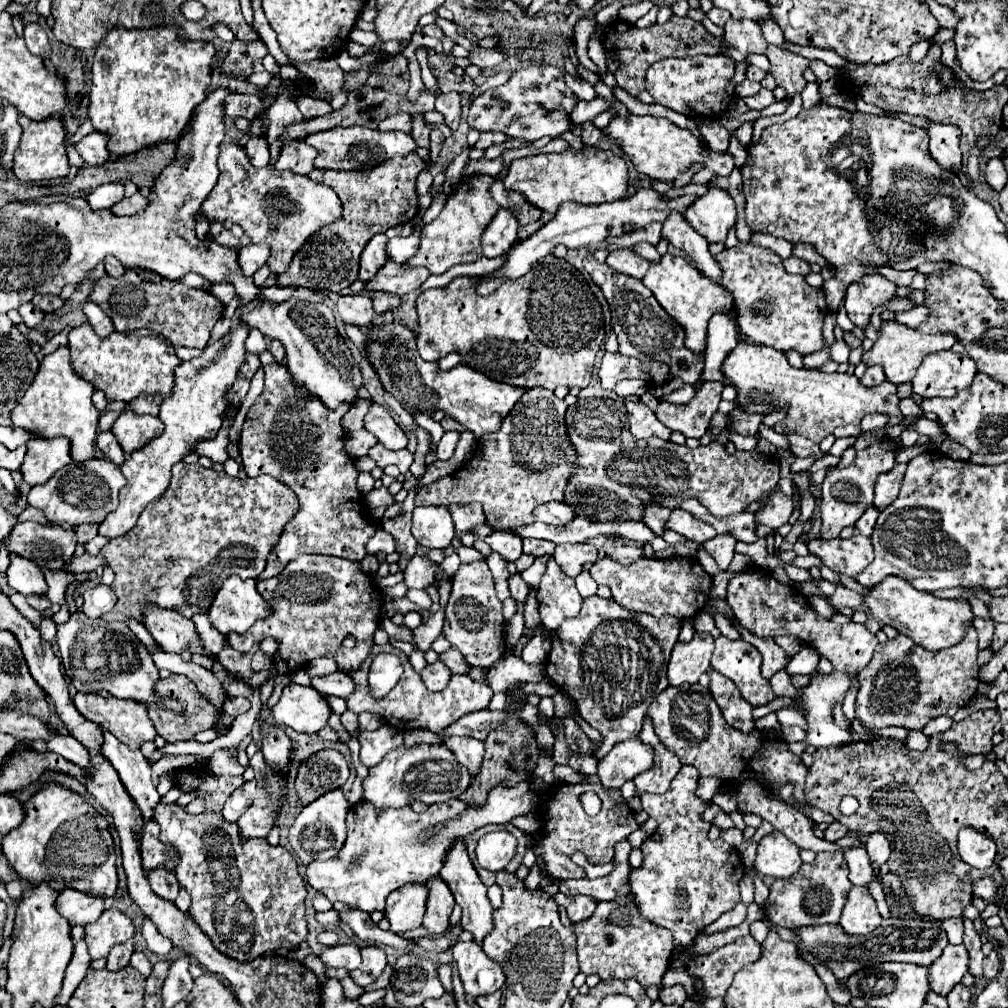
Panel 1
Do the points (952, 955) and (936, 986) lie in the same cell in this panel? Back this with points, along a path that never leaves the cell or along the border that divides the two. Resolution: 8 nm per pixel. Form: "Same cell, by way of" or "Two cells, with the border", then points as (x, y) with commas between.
Same cell, by way of (946, 971)

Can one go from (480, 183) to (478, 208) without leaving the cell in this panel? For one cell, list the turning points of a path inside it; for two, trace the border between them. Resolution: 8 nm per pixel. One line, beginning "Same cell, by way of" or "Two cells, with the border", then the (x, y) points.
Same cell, by way of (479, 196)

